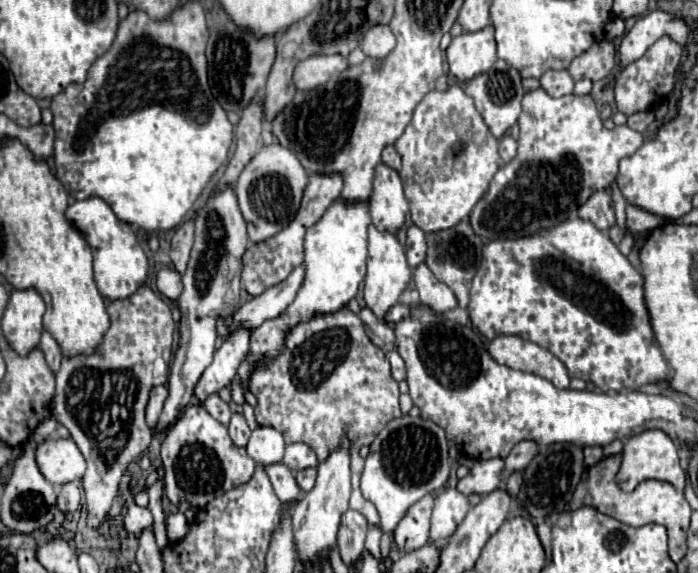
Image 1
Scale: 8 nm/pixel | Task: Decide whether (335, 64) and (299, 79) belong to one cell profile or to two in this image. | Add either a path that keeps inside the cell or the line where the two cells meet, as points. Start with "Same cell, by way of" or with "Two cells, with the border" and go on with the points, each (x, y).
Same cell, by way of (317, 68)

